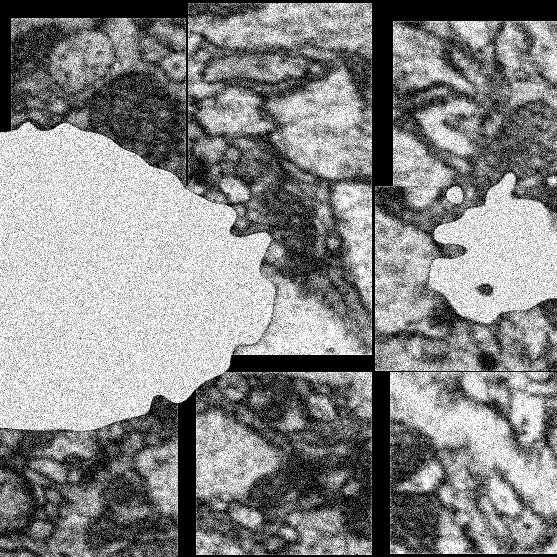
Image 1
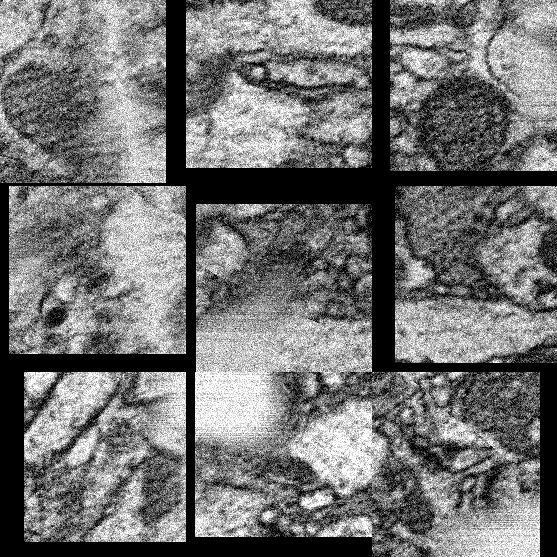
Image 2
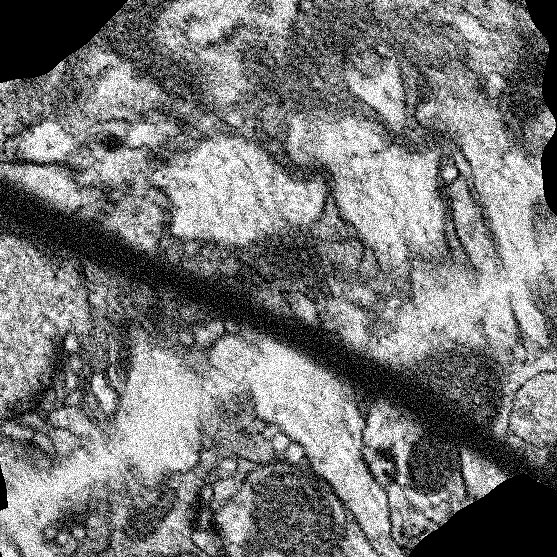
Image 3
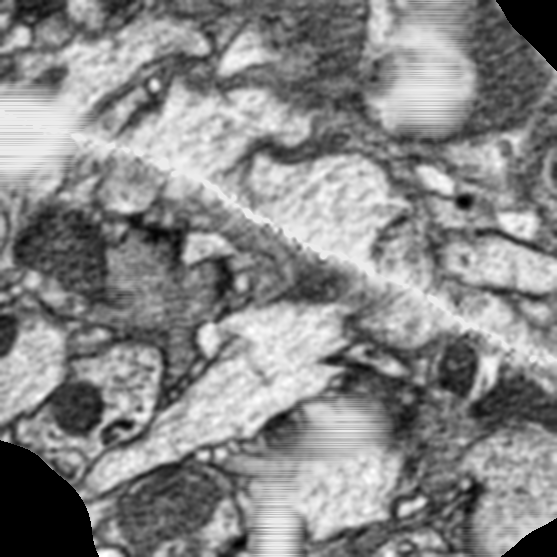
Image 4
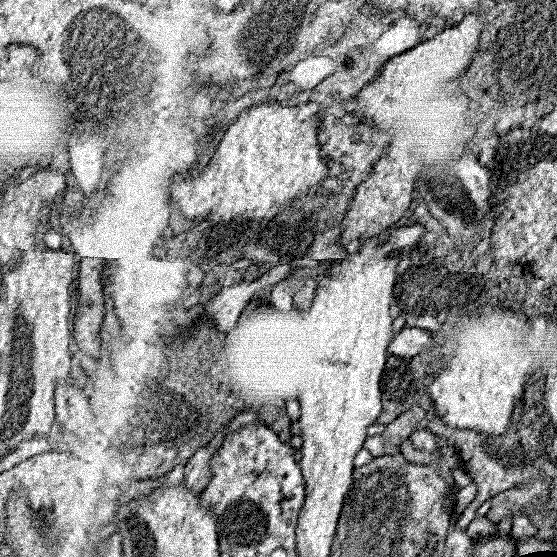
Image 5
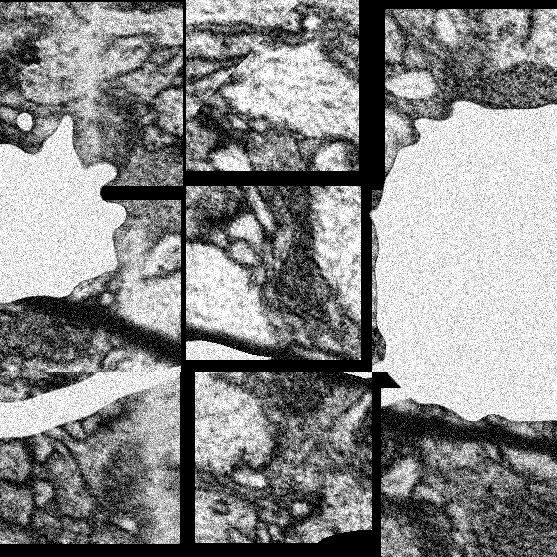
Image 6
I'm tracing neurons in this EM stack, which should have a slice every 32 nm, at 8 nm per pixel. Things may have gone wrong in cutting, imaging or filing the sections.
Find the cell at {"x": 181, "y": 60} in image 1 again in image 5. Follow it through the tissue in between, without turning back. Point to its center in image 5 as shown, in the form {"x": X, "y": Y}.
{"x": 72, "y": 411}

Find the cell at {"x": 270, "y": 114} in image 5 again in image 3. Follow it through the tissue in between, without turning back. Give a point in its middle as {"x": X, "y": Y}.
{"x": 219, "y": 187}

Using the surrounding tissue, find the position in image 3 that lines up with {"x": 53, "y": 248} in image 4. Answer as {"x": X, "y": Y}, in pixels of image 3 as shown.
{"x": 461, "y": 398}

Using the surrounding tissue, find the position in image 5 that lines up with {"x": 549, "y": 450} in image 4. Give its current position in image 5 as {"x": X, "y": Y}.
{"x": 544, "y": 188}

